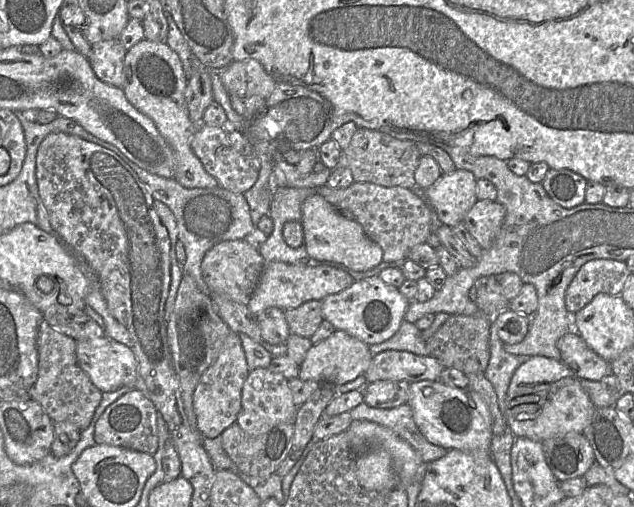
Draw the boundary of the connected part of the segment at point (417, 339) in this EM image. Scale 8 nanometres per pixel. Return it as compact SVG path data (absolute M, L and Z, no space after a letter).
M403 320L398 331L388 340L369 345L370 352L377 355L388 350L406 351L416 355L429 356L430 352L421 331L415 324Z

